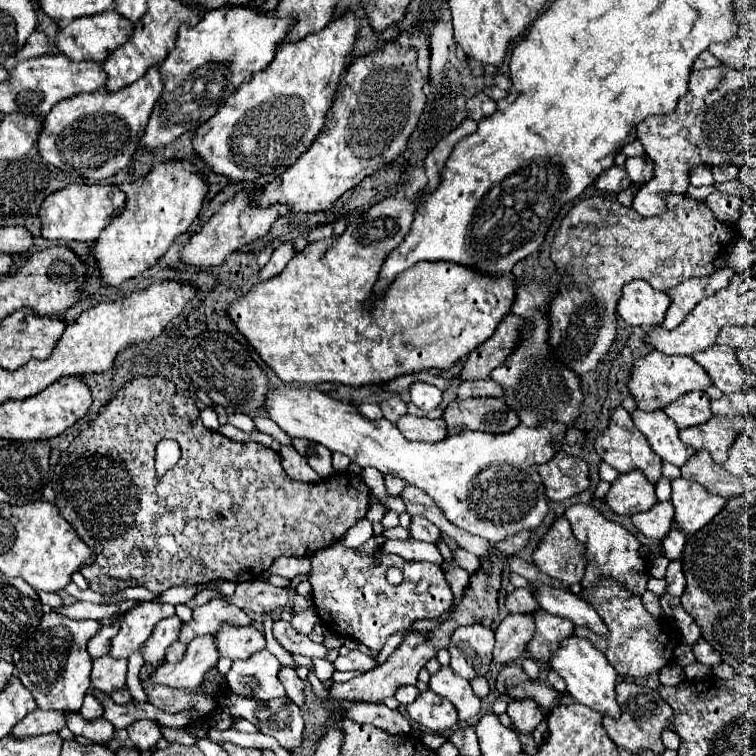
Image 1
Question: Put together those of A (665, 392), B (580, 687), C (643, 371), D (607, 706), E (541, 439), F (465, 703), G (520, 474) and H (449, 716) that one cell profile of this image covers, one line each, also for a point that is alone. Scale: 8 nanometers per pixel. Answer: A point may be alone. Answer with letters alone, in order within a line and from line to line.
A C
B D
E G
F
H

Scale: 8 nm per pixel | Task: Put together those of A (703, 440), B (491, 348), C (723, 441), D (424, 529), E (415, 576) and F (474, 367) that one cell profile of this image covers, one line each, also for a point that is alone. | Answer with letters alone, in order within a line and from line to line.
A C
B F
D
E

